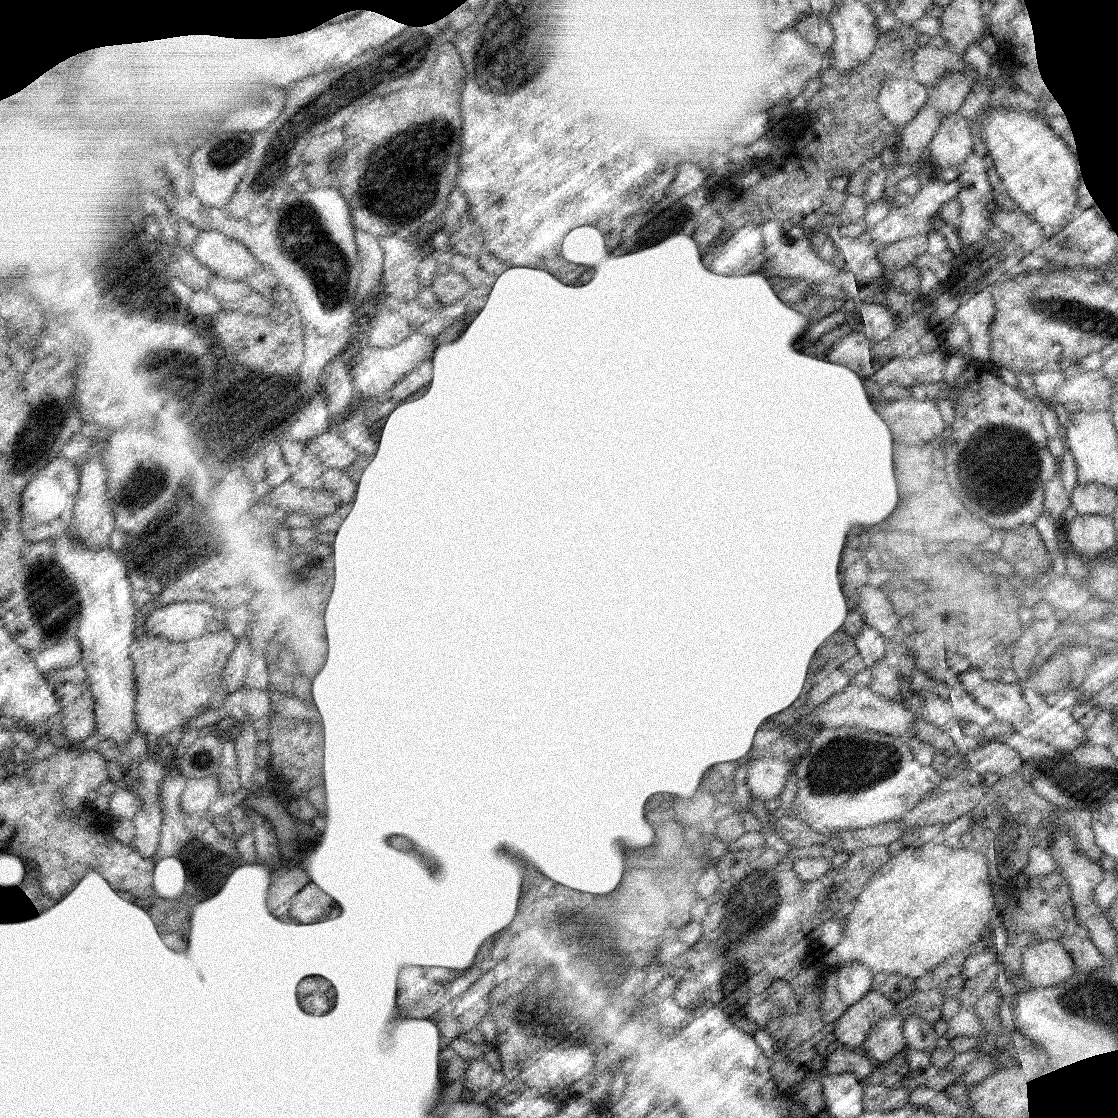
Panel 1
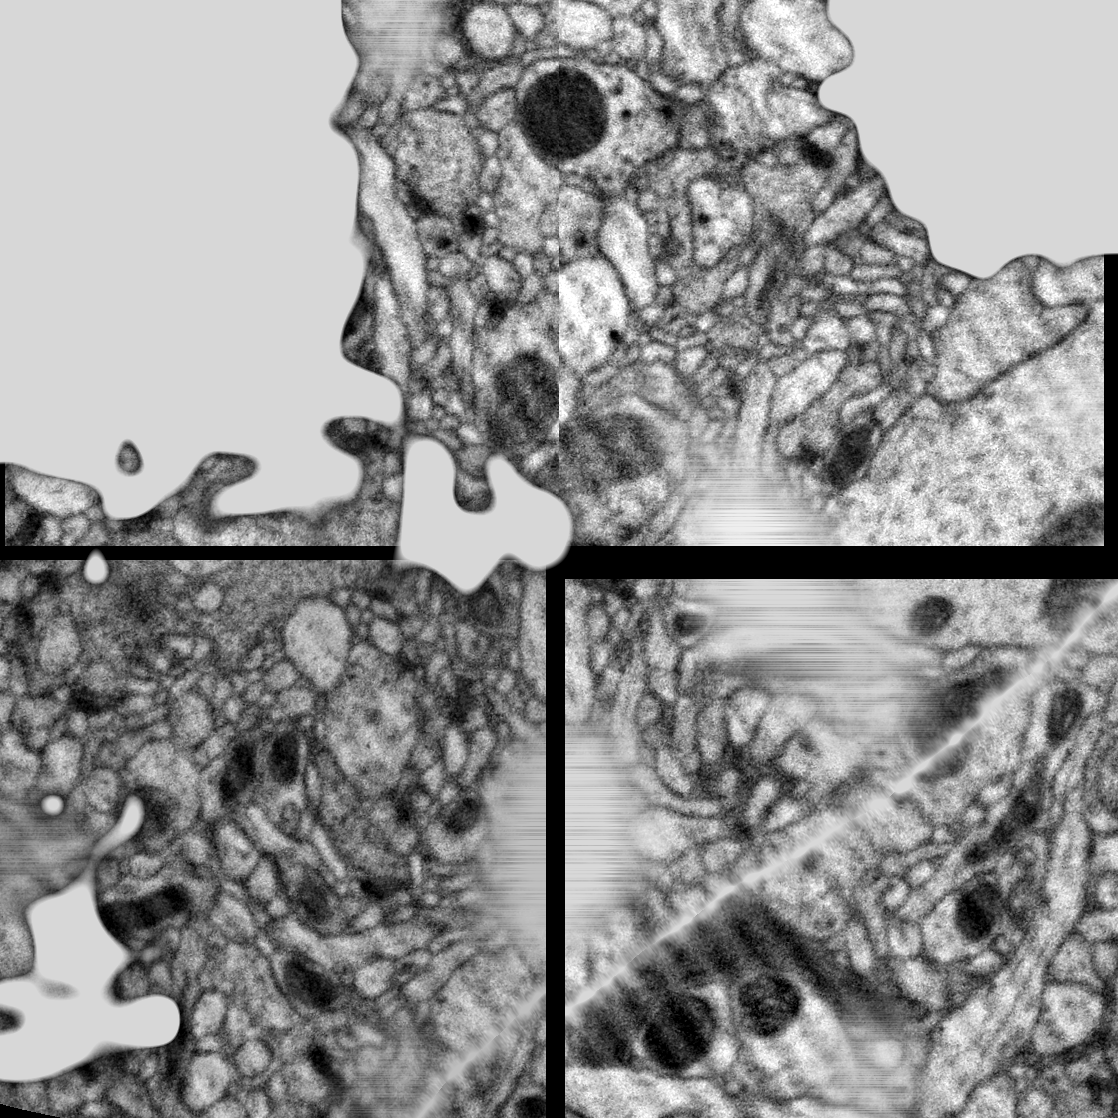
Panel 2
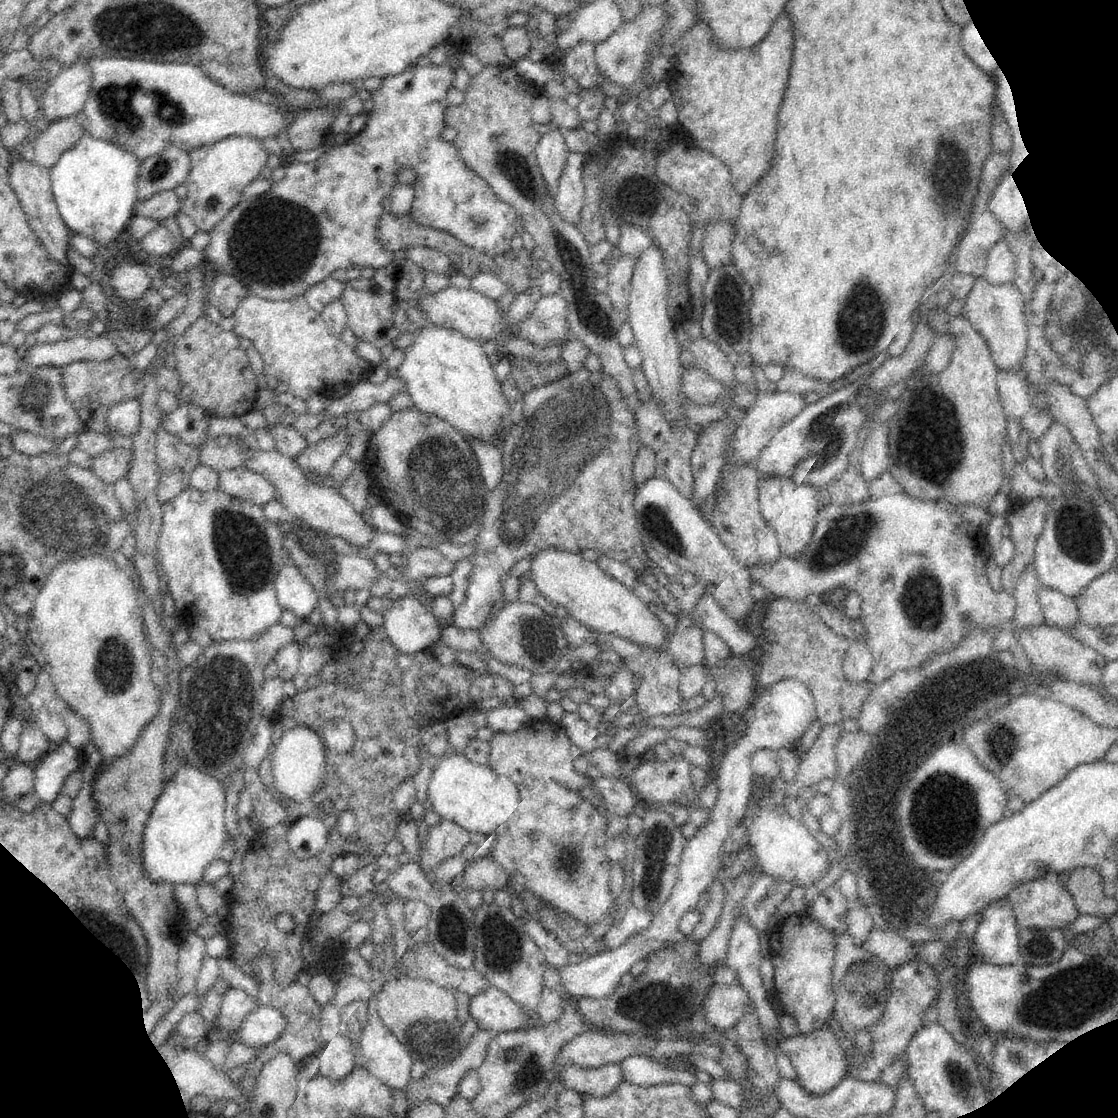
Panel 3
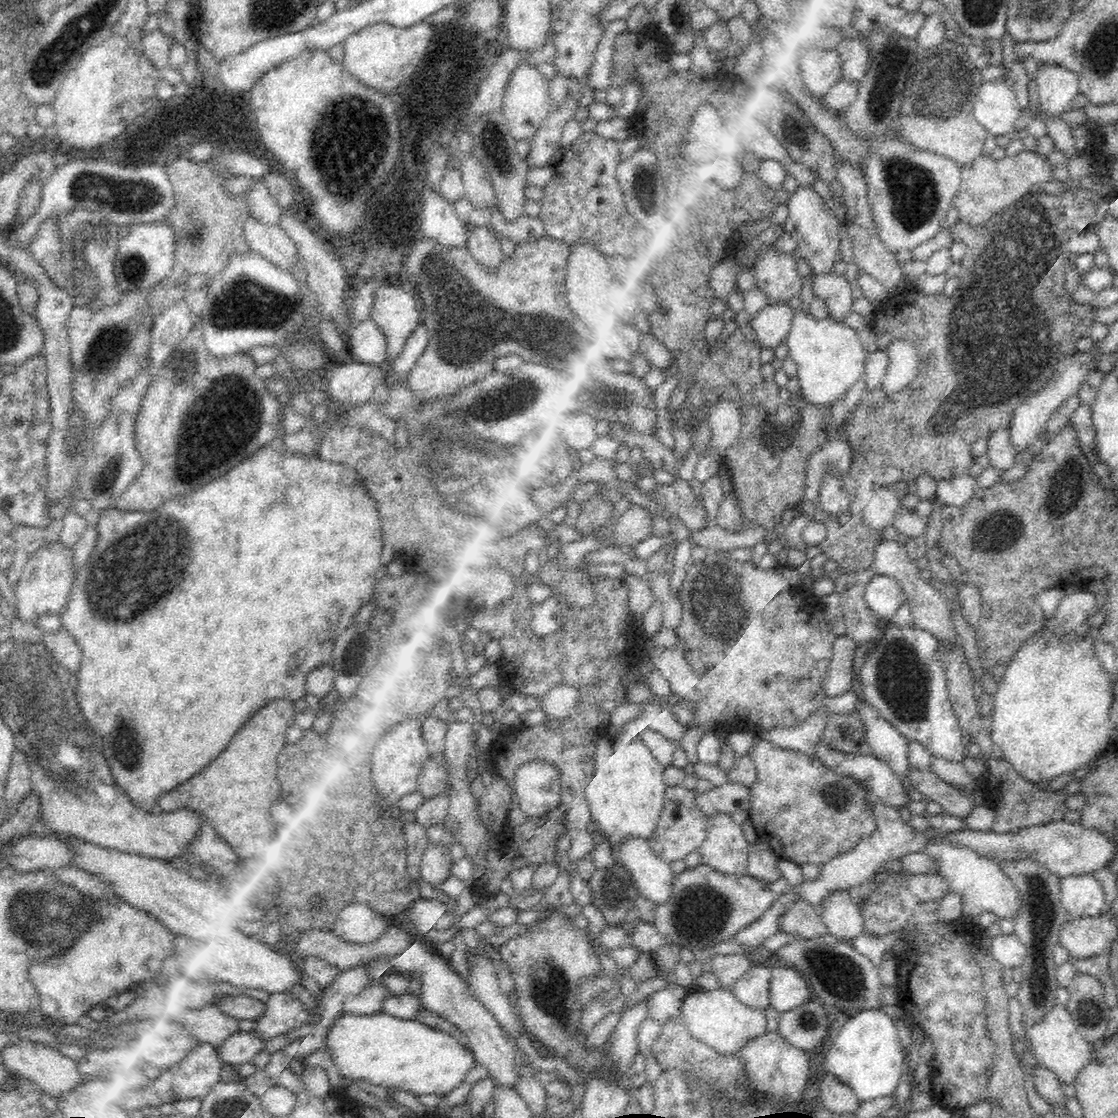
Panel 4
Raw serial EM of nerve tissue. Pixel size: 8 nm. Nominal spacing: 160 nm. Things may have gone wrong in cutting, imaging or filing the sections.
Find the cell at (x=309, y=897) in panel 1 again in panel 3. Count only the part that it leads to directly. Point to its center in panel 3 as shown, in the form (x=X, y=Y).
(x=493, y=1010)

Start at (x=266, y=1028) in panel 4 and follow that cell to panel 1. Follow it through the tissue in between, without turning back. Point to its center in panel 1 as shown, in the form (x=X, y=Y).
(x=962, y=22)

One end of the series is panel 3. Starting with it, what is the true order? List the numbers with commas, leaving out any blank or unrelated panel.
3, 2, 1, 4

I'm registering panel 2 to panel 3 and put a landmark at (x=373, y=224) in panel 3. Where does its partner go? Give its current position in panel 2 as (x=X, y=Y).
(x=631, y=172)

